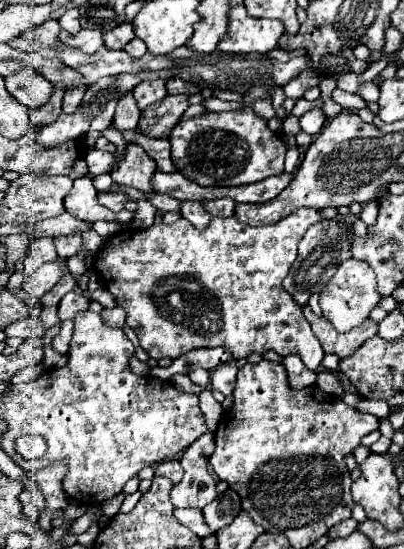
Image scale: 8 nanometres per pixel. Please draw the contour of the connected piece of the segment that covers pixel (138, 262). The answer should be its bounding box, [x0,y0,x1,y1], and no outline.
[94,208,324,370]

